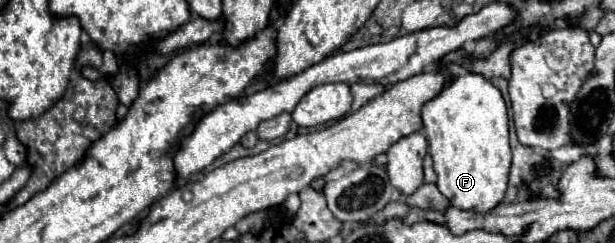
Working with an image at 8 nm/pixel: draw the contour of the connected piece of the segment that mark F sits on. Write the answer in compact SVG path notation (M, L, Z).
M482 75L454 77L438 97L422 107L424 135L434 159L438 189L456 209L488 213L506 195L512 151L508 145L508 111L502 93Z

